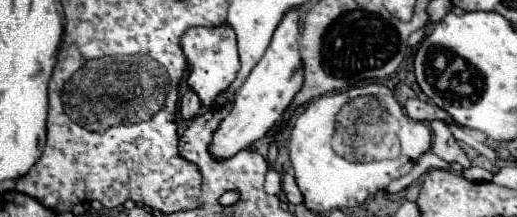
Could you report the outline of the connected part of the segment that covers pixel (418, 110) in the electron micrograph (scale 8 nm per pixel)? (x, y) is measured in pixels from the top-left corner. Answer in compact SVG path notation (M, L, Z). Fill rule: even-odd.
M407 100L405 102L405 110L407 114L413 118L413 120L419 120L419 122L431 122L431 120L443 120L447 124L457 124L443 108L431 104L431 102L425 102L425 100Z

